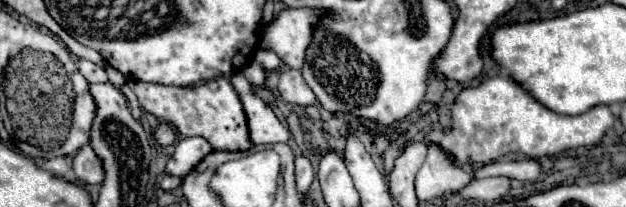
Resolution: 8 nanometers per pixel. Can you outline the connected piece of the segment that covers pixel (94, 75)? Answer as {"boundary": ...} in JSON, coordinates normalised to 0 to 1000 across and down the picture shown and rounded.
{"boundary":[[[126,290],[126,348],[139,377],[139,396],[171,396],[168,329],[161,329],[142,290]]]}

